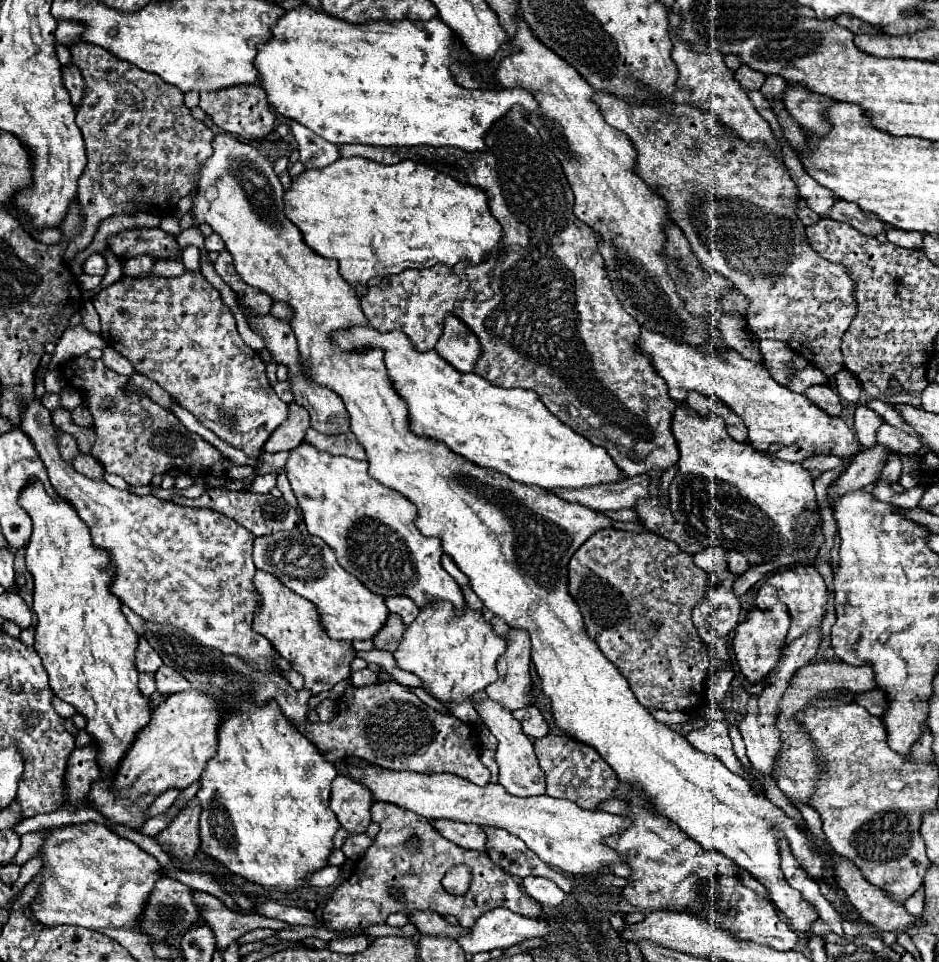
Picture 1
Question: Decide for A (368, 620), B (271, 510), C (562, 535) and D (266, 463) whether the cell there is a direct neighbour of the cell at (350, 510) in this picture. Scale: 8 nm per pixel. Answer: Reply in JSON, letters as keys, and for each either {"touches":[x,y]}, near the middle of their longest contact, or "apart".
{"A":{"touches":[338,562]},"B":{"touches":[300,514]},"C":{"touches":[408,500]},"D":{"touches":[286,461]}}

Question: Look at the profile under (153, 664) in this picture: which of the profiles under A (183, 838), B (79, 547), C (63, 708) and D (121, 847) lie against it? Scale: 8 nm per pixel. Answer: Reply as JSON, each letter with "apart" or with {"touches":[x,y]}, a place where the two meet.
{"A":"apart","B":{"touches":[135,656]},"C":"apart","D":"apart"}

